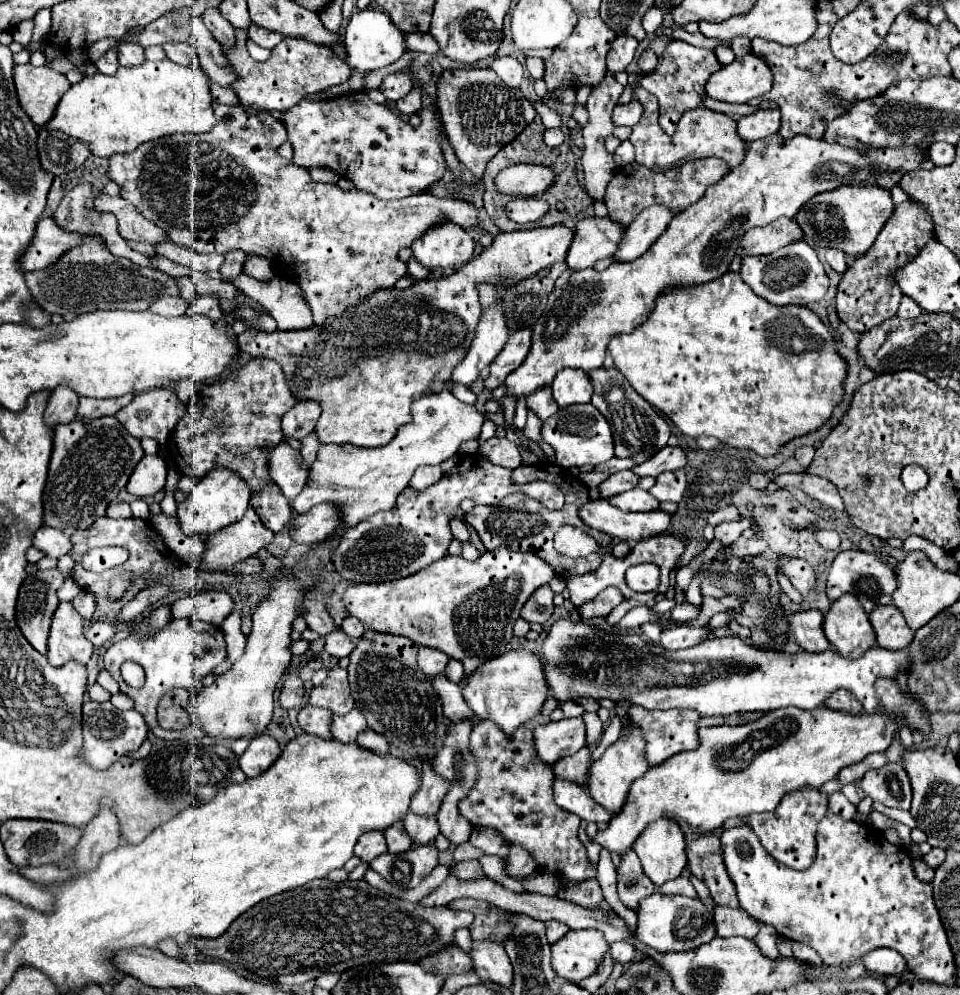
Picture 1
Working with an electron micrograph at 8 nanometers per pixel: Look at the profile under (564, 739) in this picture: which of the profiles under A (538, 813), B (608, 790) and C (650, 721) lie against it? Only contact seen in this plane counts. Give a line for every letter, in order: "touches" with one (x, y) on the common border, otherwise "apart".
A: touches (537, 751)
B: apart
C: apart

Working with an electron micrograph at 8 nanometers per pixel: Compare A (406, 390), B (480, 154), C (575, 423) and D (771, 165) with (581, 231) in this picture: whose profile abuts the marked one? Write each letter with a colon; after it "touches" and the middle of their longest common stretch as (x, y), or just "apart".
A: touches (570, 244)
B: apart
C: apart
D: touches (583, 268)

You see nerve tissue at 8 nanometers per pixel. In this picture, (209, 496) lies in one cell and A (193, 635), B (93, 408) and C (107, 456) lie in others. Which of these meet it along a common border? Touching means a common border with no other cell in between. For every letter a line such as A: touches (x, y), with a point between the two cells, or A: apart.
A: apart
B: apart
C: apart

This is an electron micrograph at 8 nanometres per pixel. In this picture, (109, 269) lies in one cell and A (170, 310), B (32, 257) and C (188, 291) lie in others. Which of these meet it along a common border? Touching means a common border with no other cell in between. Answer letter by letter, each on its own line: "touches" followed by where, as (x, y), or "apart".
A: touches (162, 296)
B: touches (63, 254)
C: touches (176, 285)

